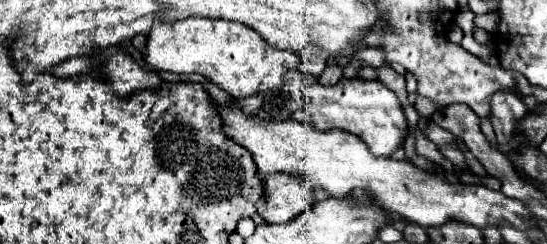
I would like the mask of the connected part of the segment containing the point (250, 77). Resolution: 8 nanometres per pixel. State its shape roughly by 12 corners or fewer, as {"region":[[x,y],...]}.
{"region":[[232,20],[154,24],[152,70],[202,74],[234,100],[300,66]]}

